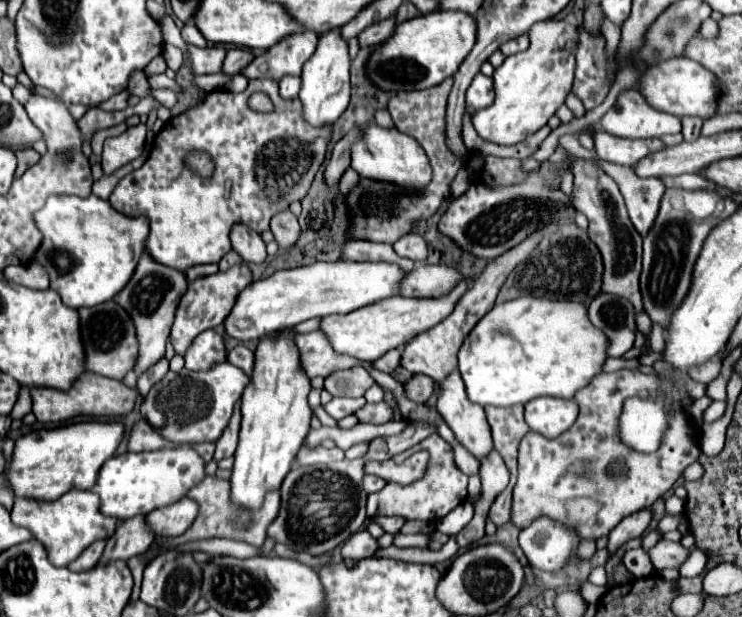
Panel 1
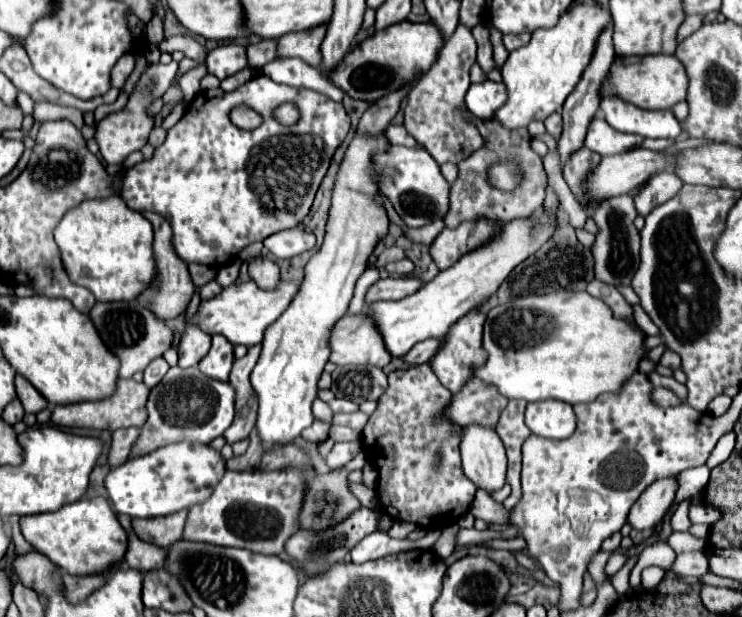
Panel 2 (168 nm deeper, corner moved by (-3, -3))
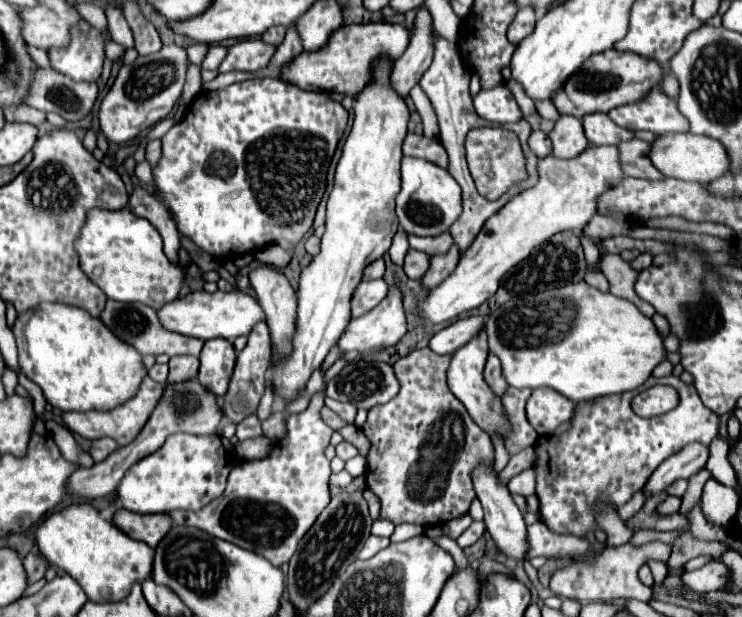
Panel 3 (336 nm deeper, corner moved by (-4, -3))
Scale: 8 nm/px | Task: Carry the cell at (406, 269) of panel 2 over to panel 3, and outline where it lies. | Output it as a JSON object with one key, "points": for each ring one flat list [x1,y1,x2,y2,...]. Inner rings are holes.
{"points":[[409,248,407,256,405,256,405,274,411,278,411,280,419,280,423,278,423,274,429,270,429,260,431,256,427,252,421,252,421,250,415,250,415,248]]}

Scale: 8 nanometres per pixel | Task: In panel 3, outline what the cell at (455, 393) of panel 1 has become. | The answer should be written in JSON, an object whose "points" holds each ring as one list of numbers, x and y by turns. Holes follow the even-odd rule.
{"points":[[481,464,481,466,477,466,473,470,473,484,475,484,477,498,483,504,487,532,491,534,491,538,493,538,495,546,499,548,499,552,503,552,507,558,513,558,513,560,525,560,525,556,529,552,529,544,527,544,527,524,523,520,521,510,515,506,509,490,507,490,507,486,499,484,497,472,489,464]]}

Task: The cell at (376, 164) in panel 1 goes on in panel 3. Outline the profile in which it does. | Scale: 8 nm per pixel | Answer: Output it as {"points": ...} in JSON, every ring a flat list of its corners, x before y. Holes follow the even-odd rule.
{"points":[[403,156,401,160,401,176,401,192,397,194,397,218,401,228,415,236,439,236,447,232,461,214,461,188,453,176,437,164,411,156]]}

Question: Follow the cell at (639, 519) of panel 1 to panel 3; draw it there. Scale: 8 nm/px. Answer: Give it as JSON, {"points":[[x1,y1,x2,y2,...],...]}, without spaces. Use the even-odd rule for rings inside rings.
{"points":[[691,444,689,448,681,448,681,452,675,452,675,456,669,456,669,460,663,460,657,466,657,472,649,476,649,484,645,484,643,488,645,496,665,490,677,478,689,478,691,474,699,472,701,468,705,468,707,458,709,446,705,444]]}

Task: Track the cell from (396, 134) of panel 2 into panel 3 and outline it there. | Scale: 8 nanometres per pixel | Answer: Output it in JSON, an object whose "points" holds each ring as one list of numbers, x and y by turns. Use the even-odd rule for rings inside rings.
{"points":[[407,134,405,142,403,142,403,154,405,156,413,156,413,158,421,158,433,164,439,164,441,168,447,168,447,152,441,146,441,142,437,140,429,140,421,134]]}

